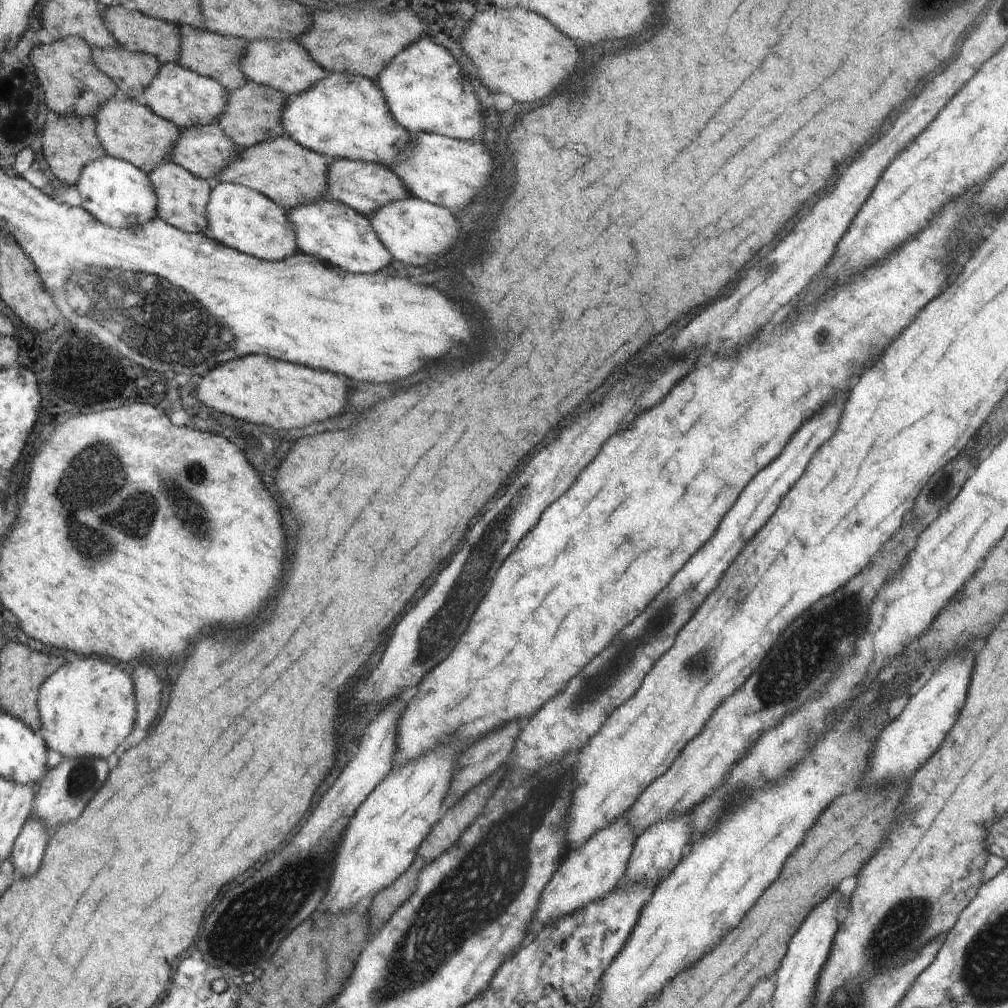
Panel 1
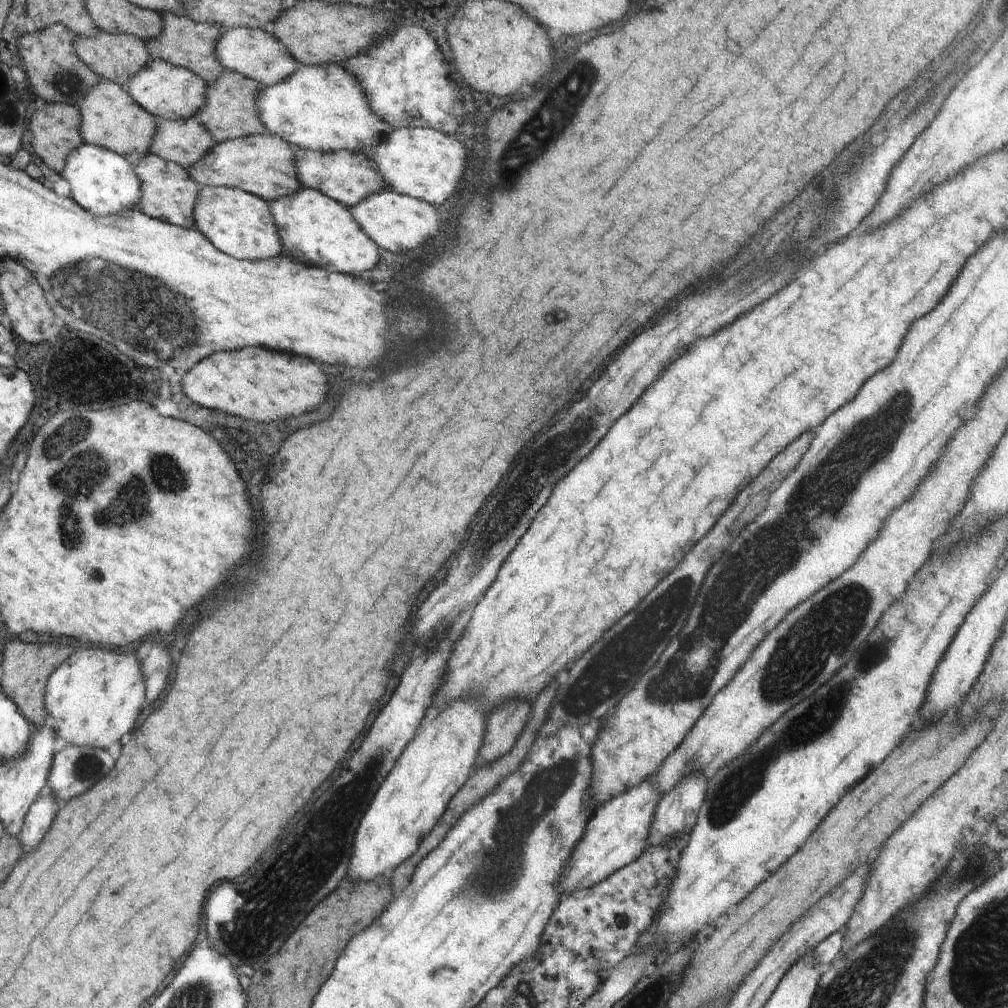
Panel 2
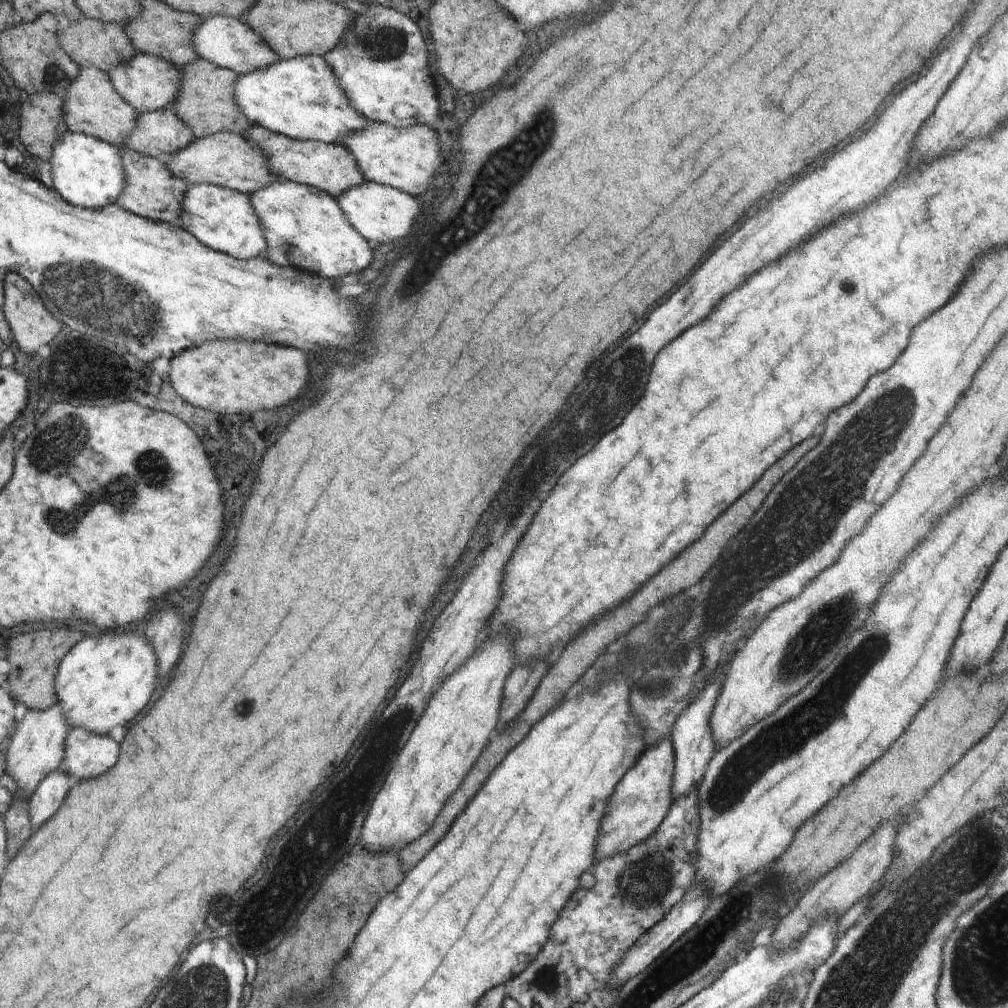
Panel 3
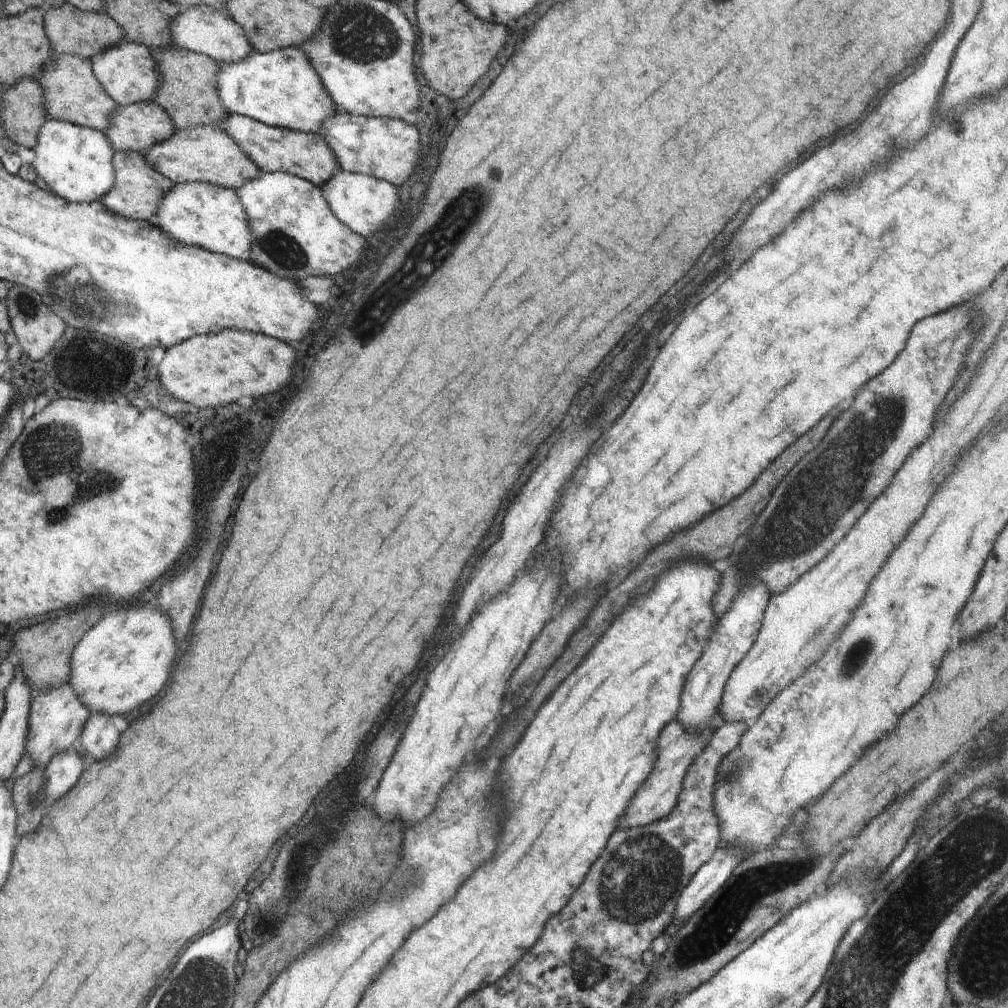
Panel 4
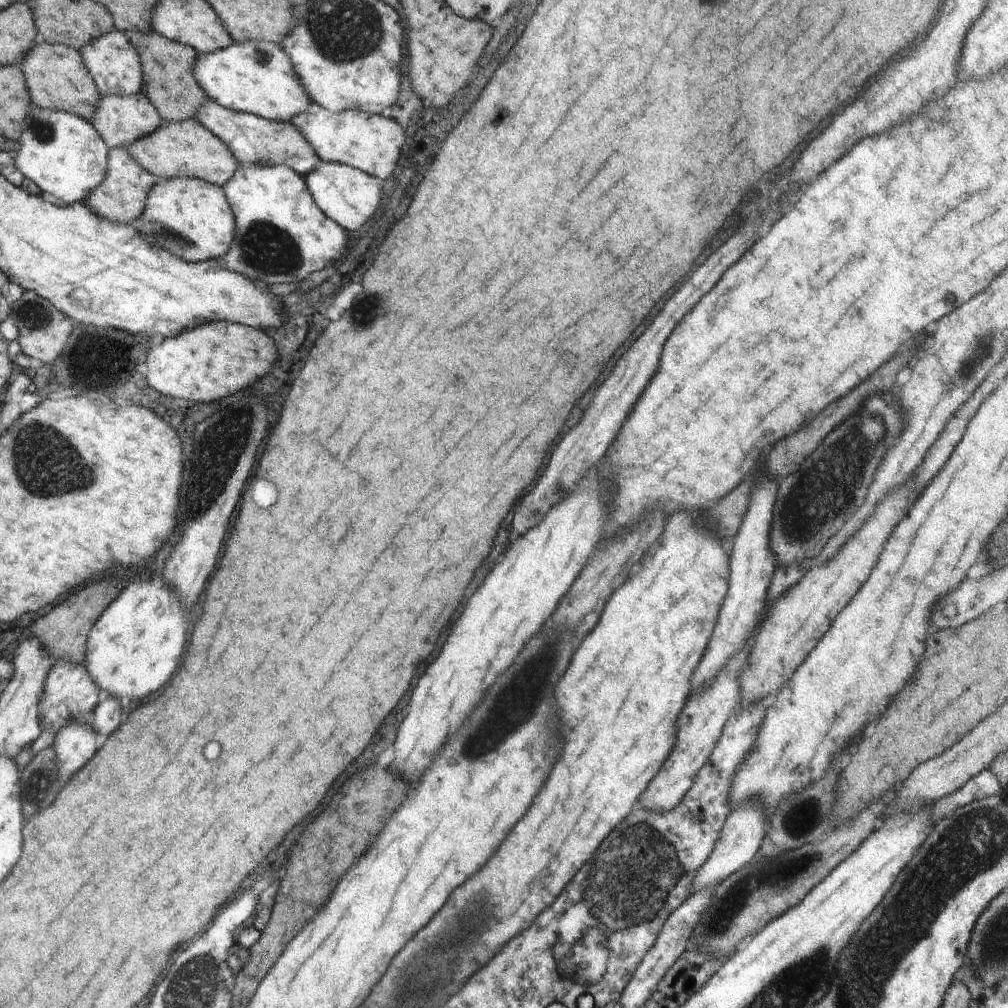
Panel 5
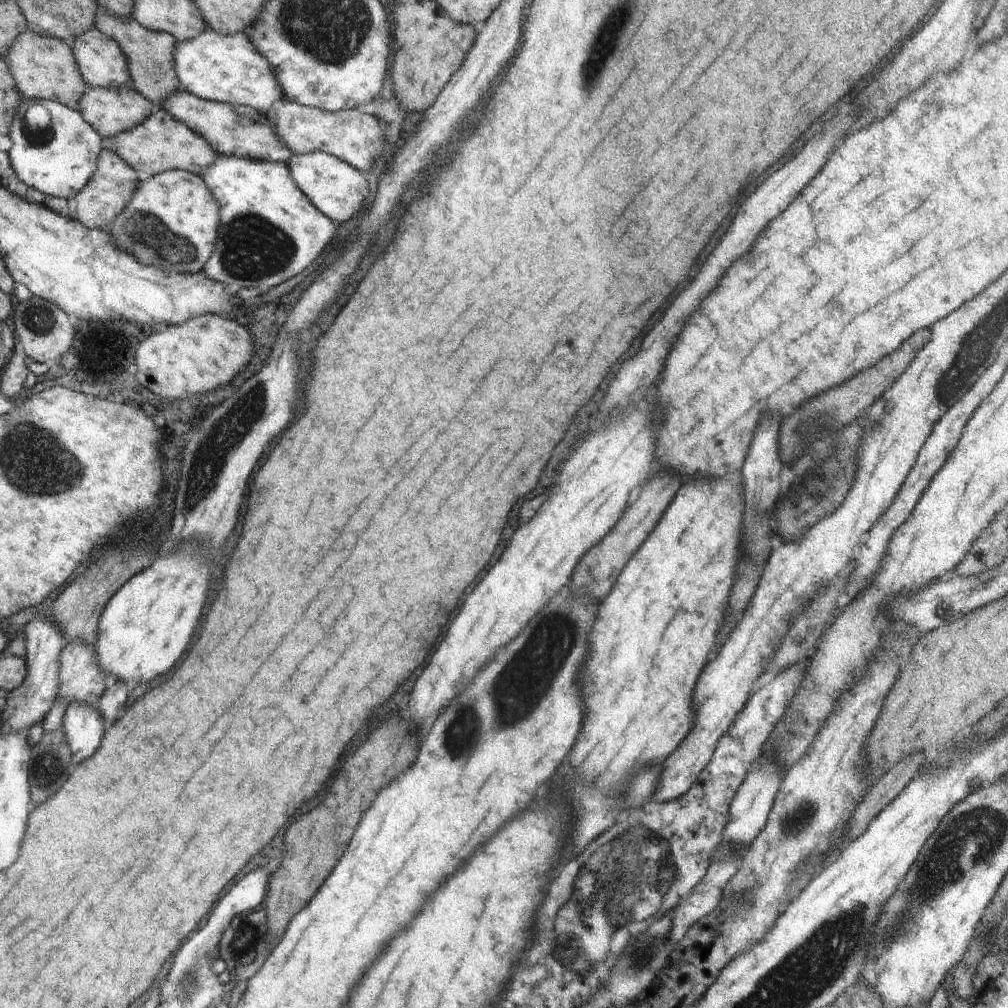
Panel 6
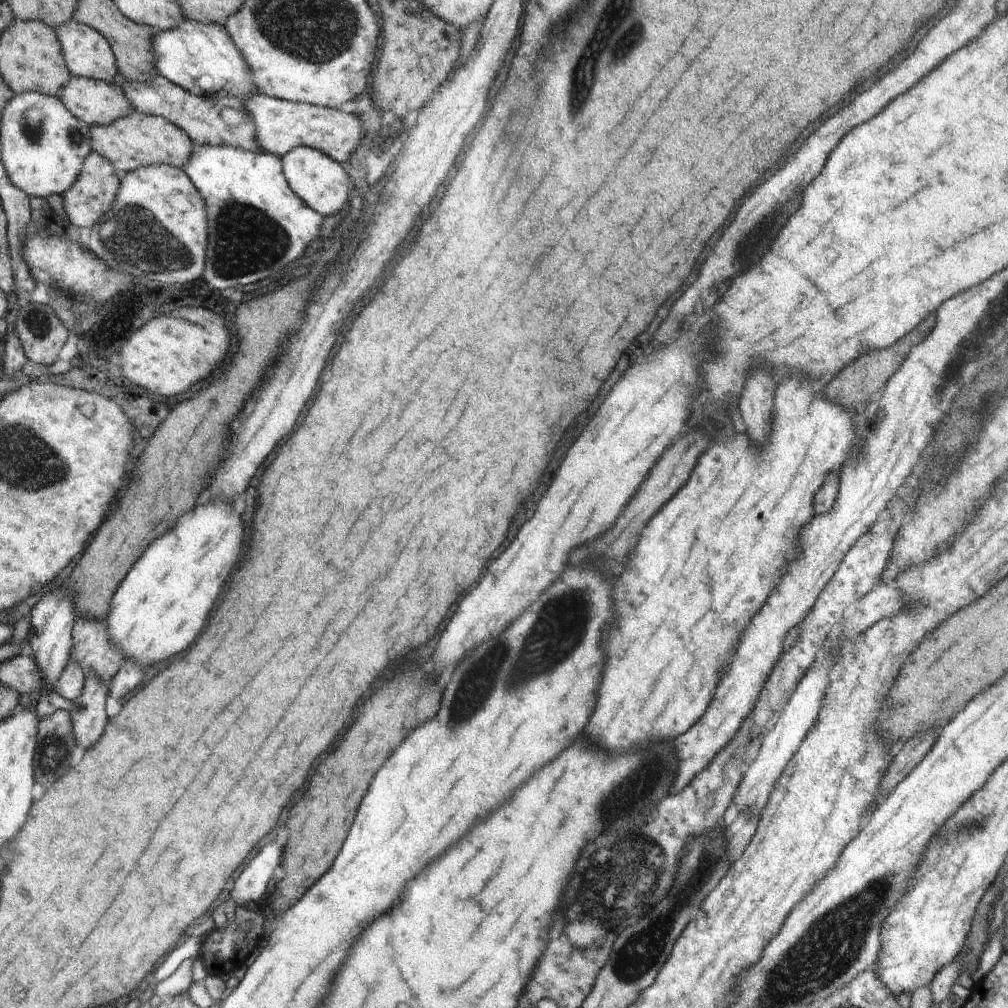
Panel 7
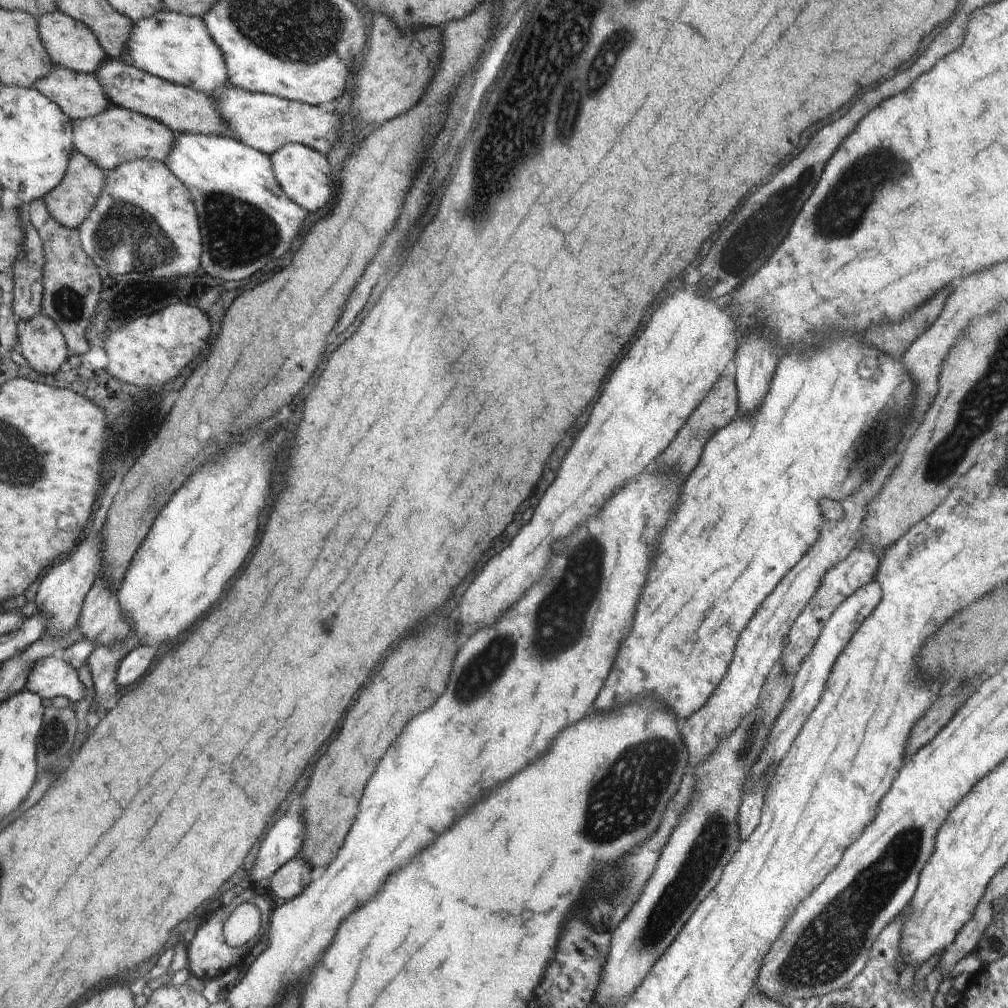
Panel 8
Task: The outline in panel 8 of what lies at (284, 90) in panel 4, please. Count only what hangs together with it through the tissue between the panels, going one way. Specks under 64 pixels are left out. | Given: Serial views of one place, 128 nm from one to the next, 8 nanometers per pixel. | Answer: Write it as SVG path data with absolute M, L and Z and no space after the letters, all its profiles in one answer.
M166 9L134 24L129 40L129 64L154 76L210 95L220 87L230 87L225 58L209 35L202 17L189 17Z

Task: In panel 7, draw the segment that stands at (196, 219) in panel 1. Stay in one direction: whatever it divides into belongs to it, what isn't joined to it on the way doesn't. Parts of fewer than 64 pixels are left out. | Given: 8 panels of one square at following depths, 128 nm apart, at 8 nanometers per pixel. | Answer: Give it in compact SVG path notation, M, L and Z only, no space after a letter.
M92 152L88 156L88 162L83 162L84 174L80 175L80 182L75 182L66 193L62 194L67 221L76 226L91 228L100 217L107 212L118 196L121 173L115 170L113 164L101 154Z

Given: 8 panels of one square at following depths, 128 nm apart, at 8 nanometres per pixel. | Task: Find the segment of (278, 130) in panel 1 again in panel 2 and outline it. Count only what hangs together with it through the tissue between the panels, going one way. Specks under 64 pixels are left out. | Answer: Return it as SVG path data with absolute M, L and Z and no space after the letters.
M224 70L221 77L214 83L207 84L207 100L199 110L196 118L212 133L216 143L233 138L240 138L255 134L264 134L267 128L259 117L257 98L262 85L236 71Z

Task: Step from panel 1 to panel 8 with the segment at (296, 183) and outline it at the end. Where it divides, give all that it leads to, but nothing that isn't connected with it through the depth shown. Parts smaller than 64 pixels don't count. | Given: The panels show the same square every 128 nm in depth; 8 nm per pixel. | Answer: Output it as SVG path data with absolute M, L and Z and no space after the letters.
M111 106L96 117L73 120L72 124L75 150L92 159L106 173L136 159L152 159L164 163L175 143L175 133L164 123L118 106Z

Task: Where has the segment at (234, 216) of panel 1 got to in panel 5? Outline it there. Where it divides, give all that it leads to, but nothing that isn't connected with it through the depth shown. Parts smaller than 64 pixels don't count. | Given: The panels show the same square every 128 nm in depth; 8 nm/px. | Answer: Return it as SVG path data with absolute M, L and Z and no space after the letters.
M176 177L154 185L146 209L134 224L153 243L189 263L222 258L230 248L236 230L233 210L223 188L192 177Z

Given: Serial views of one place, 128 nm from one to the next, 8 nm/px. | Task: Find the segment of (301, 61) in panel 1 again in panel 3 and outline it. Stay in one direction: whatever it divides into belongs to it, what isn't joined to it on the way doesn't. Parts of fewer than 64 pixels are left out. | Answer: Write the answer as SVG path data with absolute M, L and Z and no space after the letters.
M227 16L202 19L193 34L193 45L200 57L216 66L233 70L237 75L263 71L280 60L267 42L244 20Z

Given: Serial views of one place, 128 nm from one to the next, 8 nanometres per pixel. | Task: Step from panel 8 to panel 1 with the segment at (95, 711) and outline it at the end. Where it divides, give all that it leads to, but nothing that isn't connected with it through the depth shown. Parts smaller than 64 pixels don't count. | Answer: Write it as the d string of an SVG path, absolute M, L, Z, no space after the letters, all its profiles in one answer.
M28 818L23 826L10 859L16 872L22 874L24 878L30 878L38 872L46 846L46 834L48 834L46 823L39 819Z

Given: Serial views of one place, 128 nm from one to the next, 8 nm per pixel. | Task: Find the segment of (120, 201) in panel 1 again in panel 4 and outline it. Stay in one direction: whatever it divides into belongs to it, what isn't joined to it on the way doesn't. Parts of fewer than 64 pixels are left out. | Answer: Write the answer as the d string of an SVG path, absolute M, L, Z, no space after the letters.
M48 118L39 130L38 141L33 148L36 158L33 167L38 176L45 180L51 192L68 203L91 203L100 201L115 186L114 147L102 131L83 127L64 120Z

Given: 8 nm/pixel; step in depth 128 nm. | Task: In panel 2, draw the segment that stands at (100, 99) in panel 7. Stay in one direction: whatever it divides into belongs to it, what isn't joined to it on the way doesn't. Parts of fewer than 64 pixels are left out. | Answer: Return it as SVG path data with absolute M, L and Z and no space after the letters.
M196 117L159 119L156 132L150 152L185 169L203 159L216 144L212 133Z

